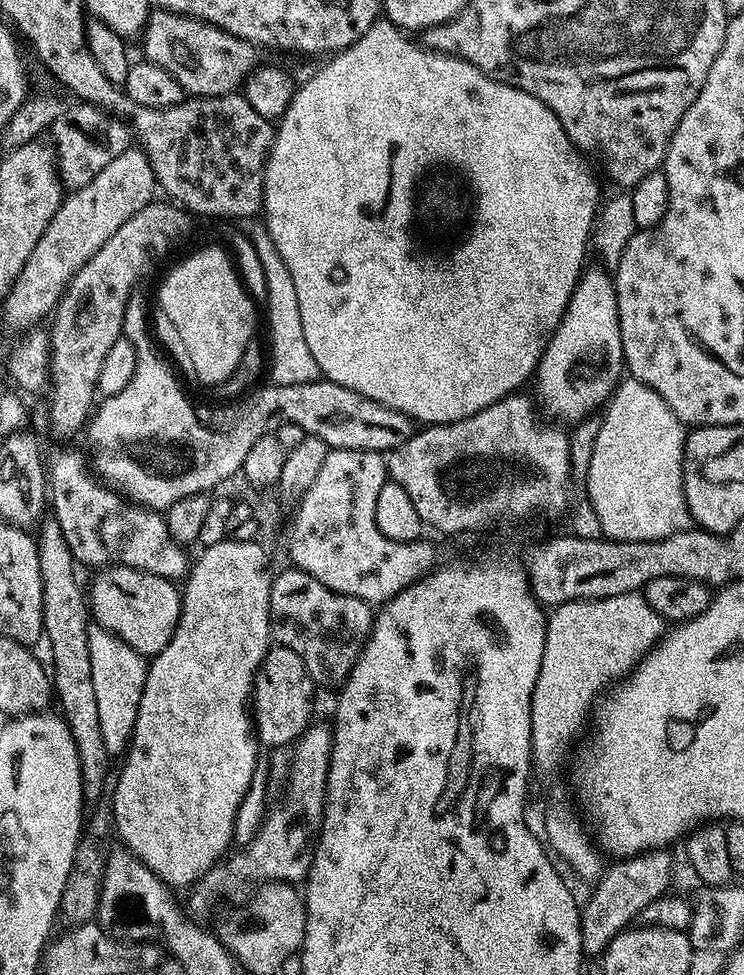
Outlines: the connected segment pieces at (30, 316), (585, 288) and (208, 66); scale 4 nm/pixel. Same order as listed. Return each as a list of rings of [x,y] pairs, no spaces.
[[[129,146],[122,154],[118,154],[118,158],[114,158],[114,162],[110,162],[110,166],[106,166],[106,170],[99,172],[90,183],[83,184],[71,194],[65,195],[58,214],[54,214],[54,218],[50,222],[50,226],[46,226],[42,238],[38,238],[38,246],[34,246],[26,266],[22,266],[22,274],[18,274],[14,286],[8,291],[7,298],[2,302],[5,318],[12,324],[34,326],[47,312],[48,316],[59,303],[61,296],[64,295],[72,276],[131,215],[136,214],[154,200],[157,195],[155,192],[158,192],[158,181],[156,171],[152,169],[152,163],[148,160],[147,152],[139,147]]]
[[[589,267],[581,275],[562,322],[558,330],[554,330],[534,373],[539,403],[542,408],[544,403],[549,417],[560,422],[580,420],[595,408],[603,409],[626,372],[616,282],[600,268]]]
[[[153,11],[144,25],[143,40],[143,55],[152,63],[167,69],[179,81],[181,89],[196,98],[224,96],[237,91],[258,64],[257,45],[253,41],[225,32],[206,20],[184,16],[181,12]]]

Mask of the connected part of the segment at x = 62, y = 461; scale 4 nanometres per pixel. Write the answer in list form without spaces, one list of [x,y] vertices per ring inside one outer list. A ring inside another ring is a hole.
[[[68,448],[65,452],[56,452],[48,461],[48,482],[50,485],[50,502],[54,504],[54,518],[62,526],[64,535],[68,537],[75,559],[85,560],[92,564],[95,560],[100,562],[115,562],[120,566],[139,568],[145,572],[153,572],[155,576],[166,576],[169,578],[183,577],[190,568],[190,556],[183,547],[172,538],[168,529],[168,521],[159,511],[148,510],[145,516],[135,508],[135,503],[123,500],[116,492],[111,492],[104,484],[99,484],[97,475],[92,471],[91,465],[85,453],[74,448]]]

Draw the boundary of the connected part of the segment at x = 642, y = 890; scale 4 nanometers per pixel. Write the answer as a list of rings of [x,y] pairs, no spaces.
[[[654,848],[650,852],[639,856],[625,856],[617,859],[616,864],[607,865],[606,871],[595,881],[592,893],[588,901],[583,901],[580,914],[580,933],[582,934],[582,946],[589,957],[599,957],[604,948],[613,940],[618,933],[623,932],[639,917],[640,912],[654,902],[654,898],[665,895],[669,891],[668,883],[672,880],[672,856],[671,851]]]

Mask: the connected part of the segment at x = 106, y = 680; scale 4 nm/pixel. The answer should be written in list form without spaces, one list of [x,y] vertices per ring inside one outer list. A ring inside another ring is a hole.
[[[103,626],[93,627],[88,633],[88,641],[90,642],[94,694],[98,697],[98,720],[102,722],[102,738],[106,738],[106,748],[110,754],[123,753],[131,741],[132,731],[138,718],[138,710],[148,677],[149,661],[138,650],[134,650],[126,641],[120,639],[116,633],[109,632]]]

